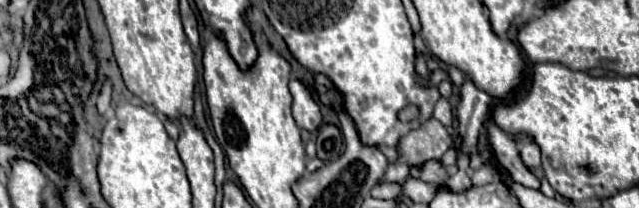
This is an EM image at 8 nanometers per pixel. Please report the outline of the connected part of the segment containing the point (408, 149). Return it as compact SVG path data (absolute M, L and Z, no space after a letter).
M419 127L403 135L397 143L397 161L389 163L379 183L403 185L411 179L411 169L423 165L429 159L439 159L449 149L445 127Z

